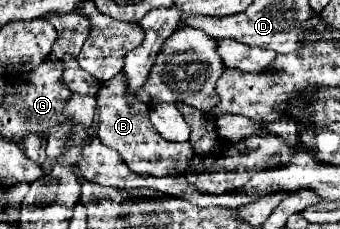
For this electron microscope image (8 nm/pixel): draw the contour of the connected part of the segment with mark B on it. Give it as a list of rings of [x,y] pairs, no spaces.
[[[123,71],[103,83],[95,95],[97,99],[97,137],[103,145],[115,149],[123,163],[141,175],[165,177],[165,175],[183,175],[189,167],[195,151],[189,141],[185,143],[171,143],[163,139],[149,121],[149,107],[137,99],[135,93],[129,93],[129,83],[125,81]]]

